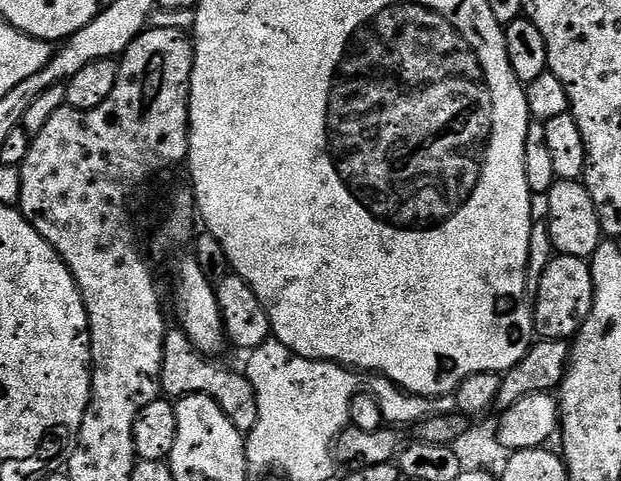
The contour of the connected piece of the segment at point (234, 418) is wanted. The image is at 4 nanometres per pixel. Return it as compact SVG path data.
M170 327L166 330L166 338L164 339L164 351L162 352L162 393L170 399L181 399L191 397L197 393L202 393L206 397L210 397L224 411L224 415L228 415L228 419L241 433L248 434L252 431L252 427L256 427L256 419L260 419L260 407L256 403L256 391L252 387L252 383L246 377L245 372L238 371L233 373L226 365L217 365L217 360L208 359L207 354L201 353L192 342L188 339L188 335L180 327Z

